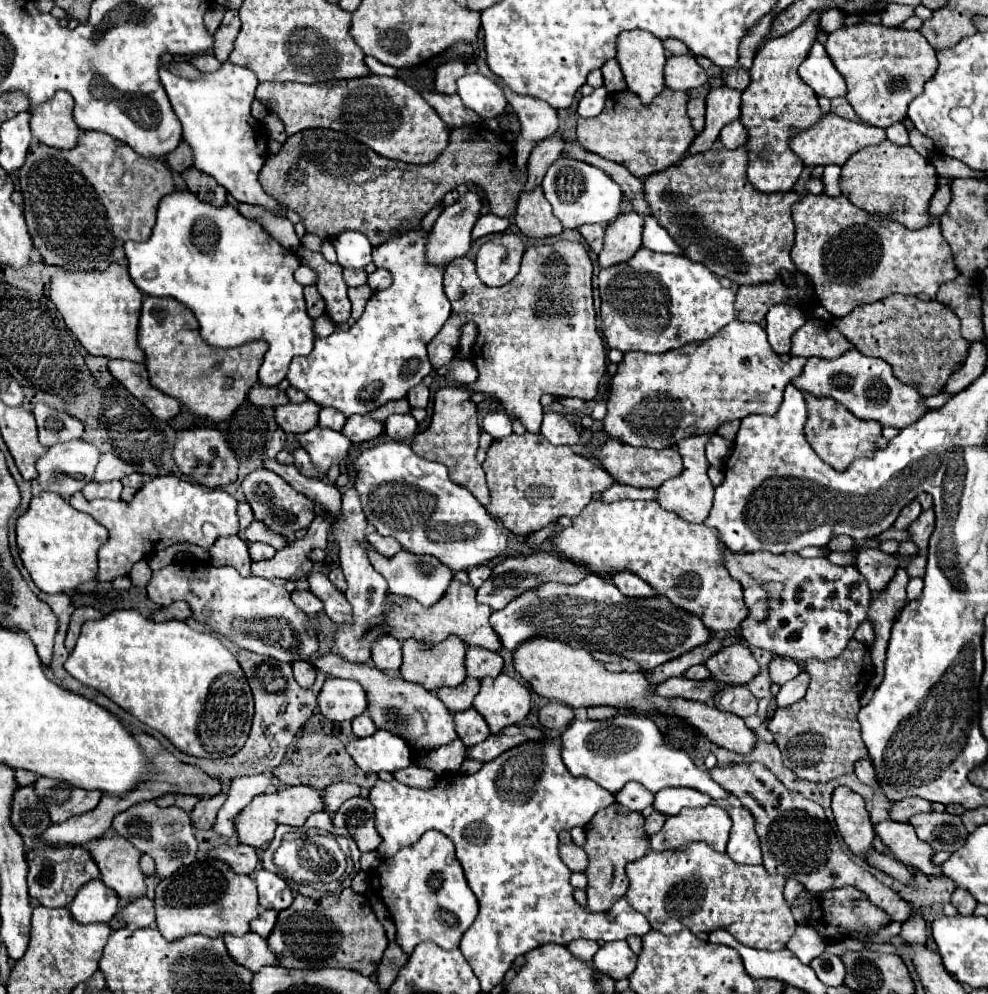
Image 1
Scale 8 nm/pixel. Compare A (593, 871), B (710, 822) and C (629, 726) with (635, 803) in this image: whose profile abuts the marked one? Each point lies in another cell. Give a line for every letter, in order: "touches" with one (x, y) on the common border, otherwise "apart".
A: touches (628, 808)
B: apart
C: touches (635, 782)

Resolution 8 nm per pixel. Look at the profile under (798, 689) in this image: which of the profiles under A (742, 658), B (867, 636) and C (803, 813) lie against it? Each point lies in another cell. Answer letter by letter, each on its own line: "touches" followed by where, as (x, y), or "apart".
A: apart
B: apart
C: apart

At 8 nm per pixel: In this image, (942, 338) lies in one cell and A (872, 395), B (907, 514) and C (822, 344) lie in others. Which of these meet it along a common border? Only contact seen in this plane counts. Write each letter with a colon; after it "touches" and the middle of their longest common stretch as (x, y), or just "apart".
A: touches (892, 370)
B: apart
C: touches (841, 334)

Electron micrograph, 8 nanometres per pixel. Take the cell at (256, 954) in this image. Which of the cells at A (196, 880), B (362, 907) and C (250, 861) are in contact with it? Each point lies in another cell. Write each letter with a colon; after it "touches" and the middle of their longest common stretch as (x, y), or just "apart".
A: touches (236, 935)
B: touches (271, 951)
C: apart

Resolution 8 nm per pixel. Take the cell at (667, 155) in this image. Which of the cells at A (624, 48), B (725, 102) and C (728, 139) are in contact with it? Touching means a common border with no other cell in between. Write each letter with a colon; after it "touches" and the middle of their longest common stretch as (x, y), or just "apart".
A: touches (641, 98)
B: touches (691, 143)
C: apart

